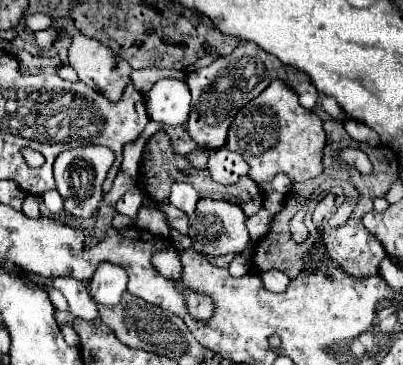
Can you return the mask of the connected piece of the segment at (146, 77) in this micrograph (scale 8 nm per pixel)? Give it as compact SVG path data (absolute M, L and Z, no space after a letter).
M137 69L137 71L131 73L131 81L133 81L135 89L139 89L141 93L147 93L163 77L183 79L185 71L173 71L173 69Z

